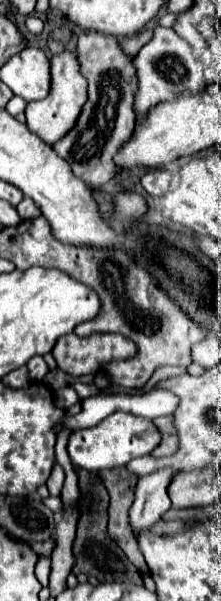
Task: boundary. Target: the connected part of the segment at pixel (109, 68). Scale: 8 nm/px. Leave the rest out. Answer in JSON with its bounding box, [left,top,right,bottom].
[51,31,137,187]

